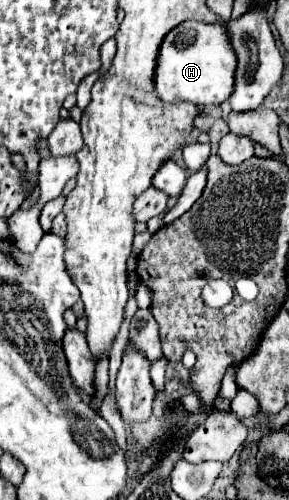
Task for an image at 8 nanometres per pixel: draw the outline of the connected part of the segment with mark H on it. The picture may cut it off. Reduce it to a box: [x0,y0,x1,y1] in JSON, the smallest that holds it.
[153,20,235,106]

